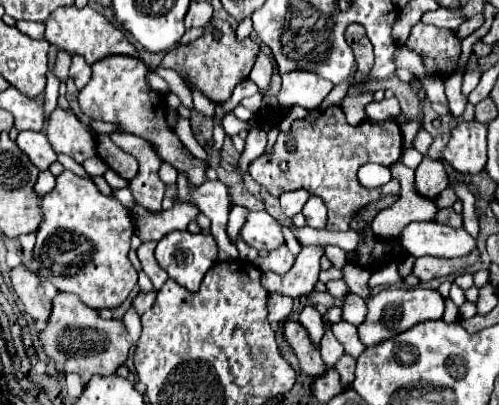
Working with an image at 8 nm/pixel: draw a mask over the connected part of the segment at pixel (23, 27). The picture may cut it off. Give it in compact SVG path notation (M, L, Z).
M18 22L16 28L22 34L28 34L34 40L42 40L44 38L44 22Z

